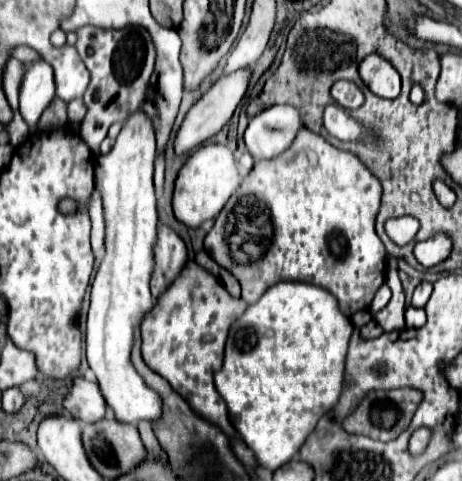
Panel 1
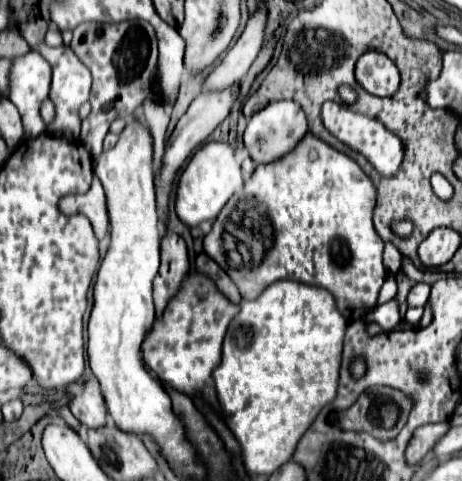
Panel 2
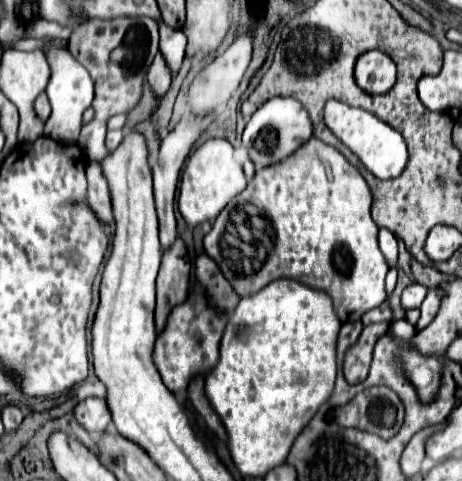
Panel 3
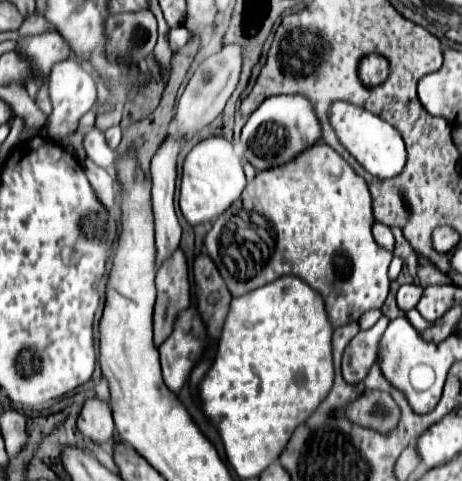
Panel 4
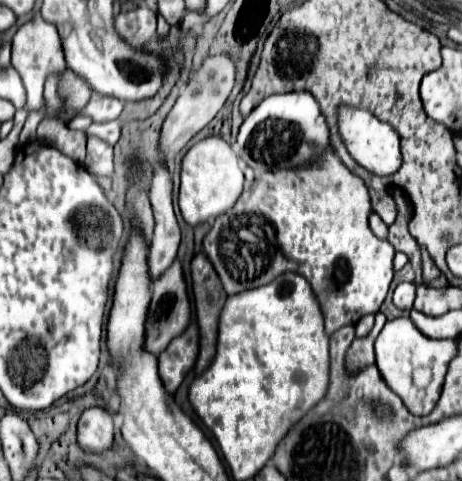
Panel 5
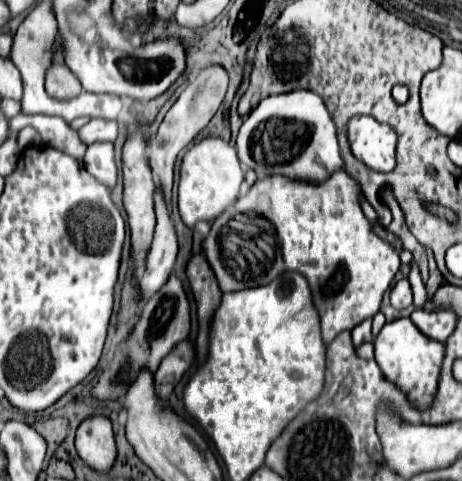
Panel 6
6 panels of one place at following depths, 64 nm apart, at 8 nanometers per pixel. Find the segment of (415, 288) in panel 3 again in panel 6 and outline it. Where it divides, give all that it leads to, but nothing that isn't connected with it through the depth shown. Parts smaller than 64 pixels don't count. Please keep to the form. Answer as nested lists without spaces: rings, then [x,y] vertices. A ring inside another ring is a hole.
[[[404,278],[400,280],[392,292],[390,292],[390,302],[396,310],[402,310],[402,308],[408,308],[412,304],[412,288],[410,288],[410,282]]]

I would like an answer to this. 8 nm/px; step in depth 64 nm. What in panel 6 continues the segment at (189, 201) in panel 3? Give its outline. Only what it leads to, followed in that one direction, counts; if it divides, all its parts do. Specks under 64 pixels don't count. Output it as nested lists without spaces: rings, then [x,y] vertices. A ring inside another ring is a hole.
[[[204,138],[196,142],[184,154],[182,170],[180,170],[178,208],[184,224],[192,228],[200,220],[212,222],[216,216],[220,216],[220,212],[224,212],[228,206],[236,202],[242,180],[244,180],[244,172],[240,168],[240,160],[236,156],[234,146],[230,146],[222,138]]]

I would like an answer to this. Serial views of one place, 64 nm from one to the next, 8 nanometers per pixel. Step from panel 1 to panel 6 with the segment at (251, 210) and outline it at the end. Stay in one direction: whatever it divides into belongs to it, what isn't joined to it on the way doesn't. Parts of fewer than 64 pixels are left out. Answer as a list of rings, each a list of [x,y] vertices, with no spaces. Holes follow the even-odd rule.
[[[344,170],[334,172],[324,184],[304,184],[304,180],[288,180],[286,176],[256,180],[248,194],[238,198],[232,208],[214,220],[210,234],[202,242],[204,254],[220,282],[220,290],[232,292],[264,286],[280,272],[282,262],[284,270],[300,272],[308,280],[314,306],[320,312],[324,342],[332,342],[342,330],[352,330],[362,320],[372,318],[380,310],[384,292],[390,288],[390,282],[400,268],[400,260],[394,248],[372,232],[372,224],[362,212],[360,198],[360,184]]]

